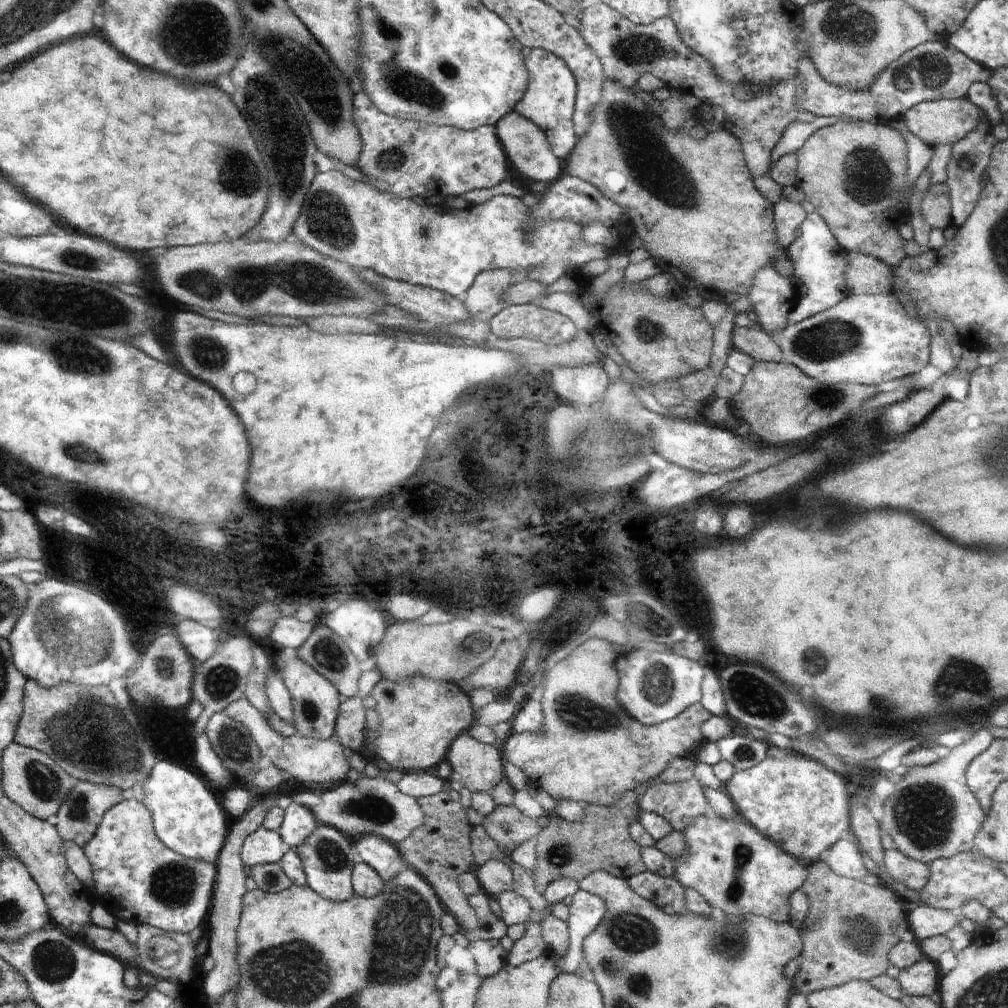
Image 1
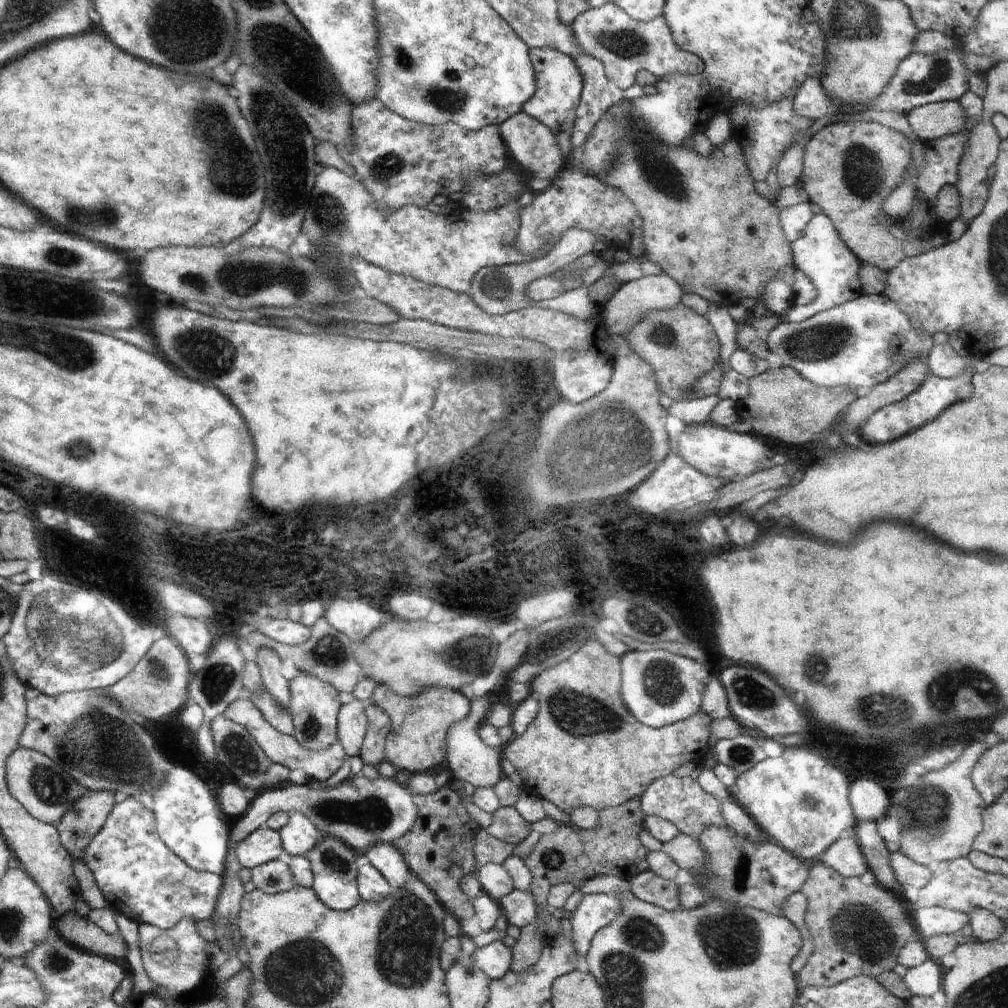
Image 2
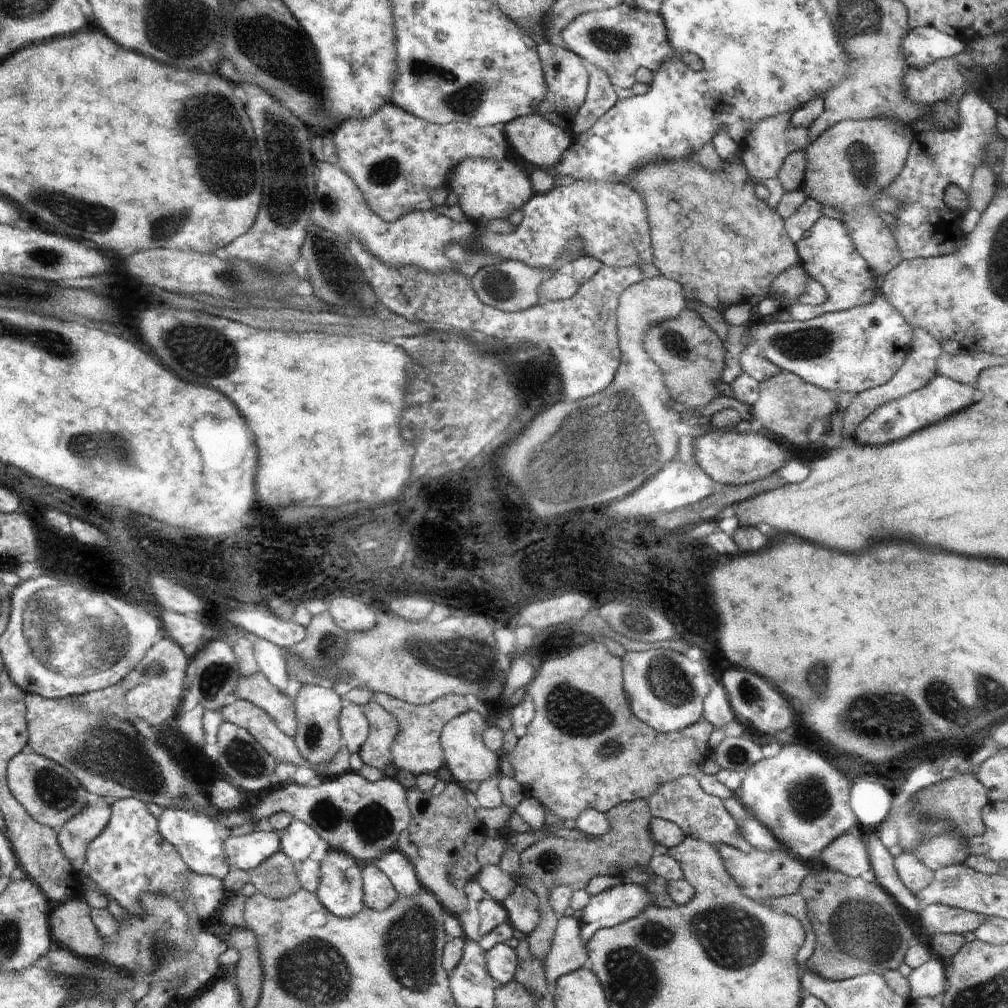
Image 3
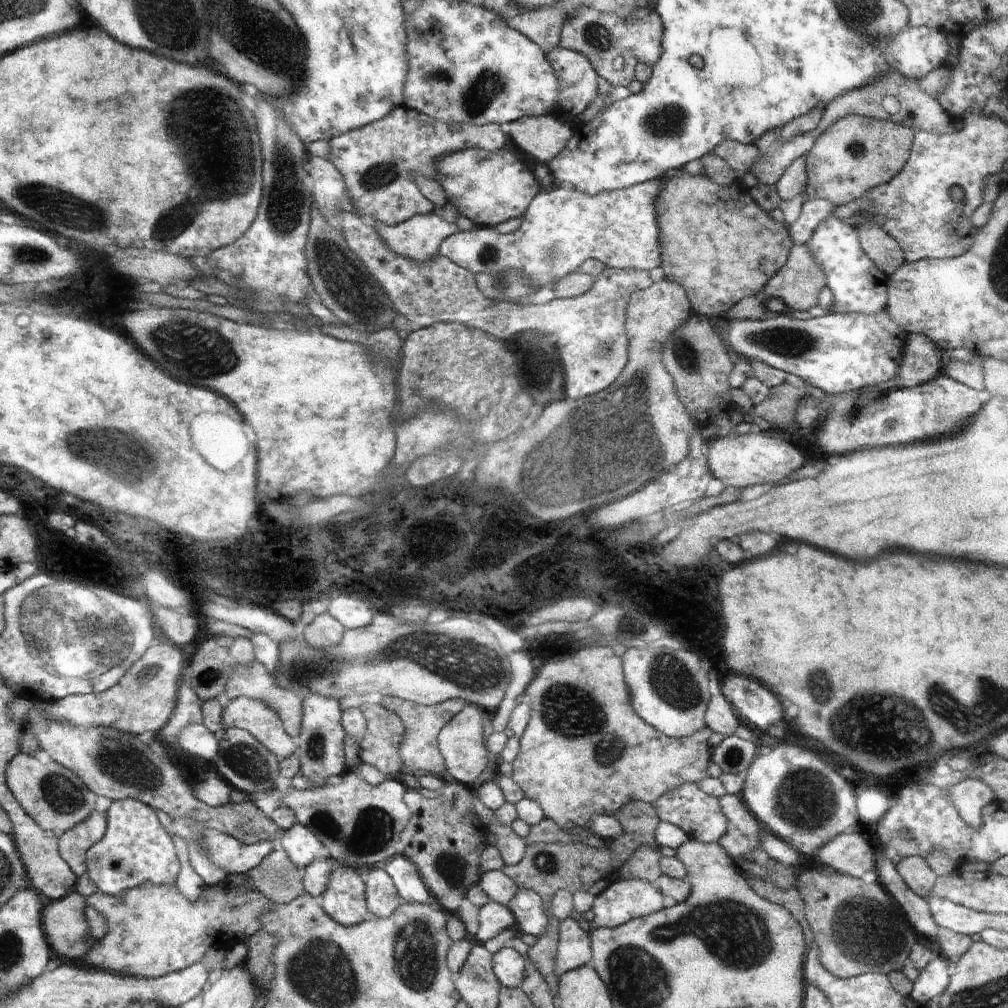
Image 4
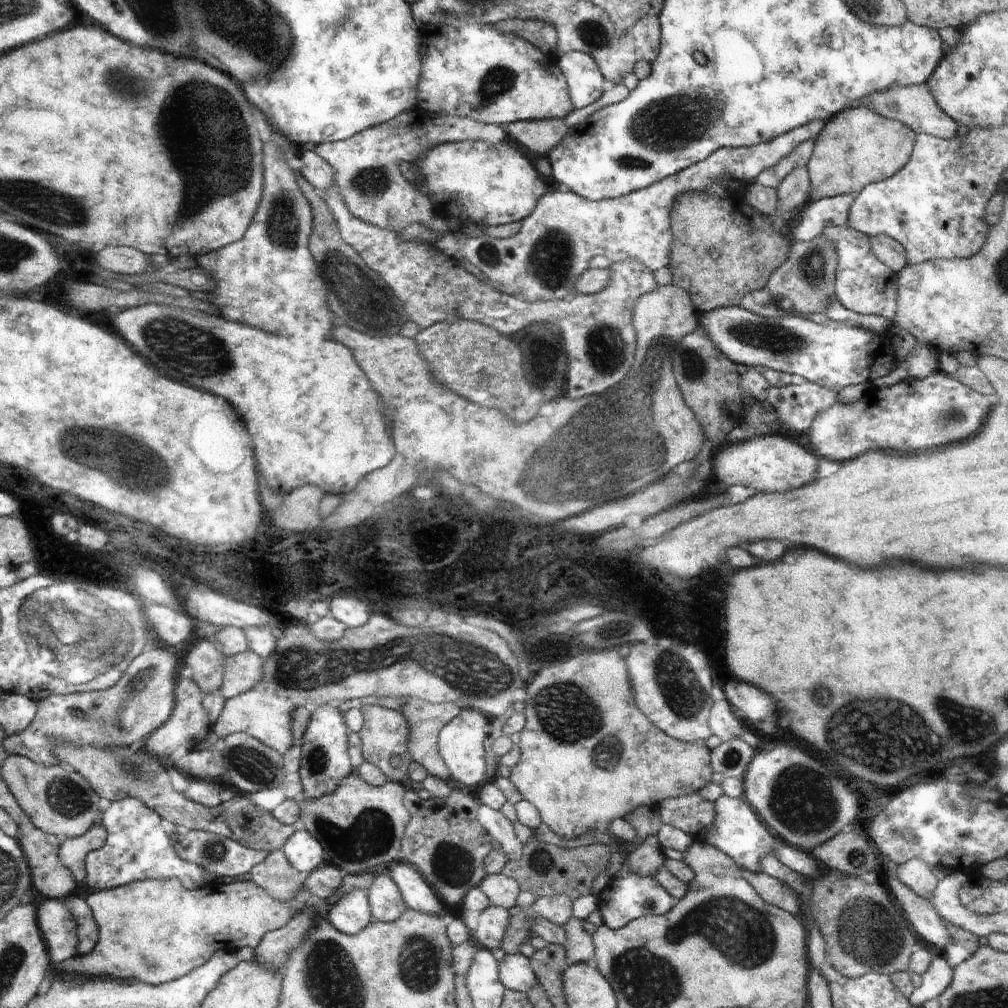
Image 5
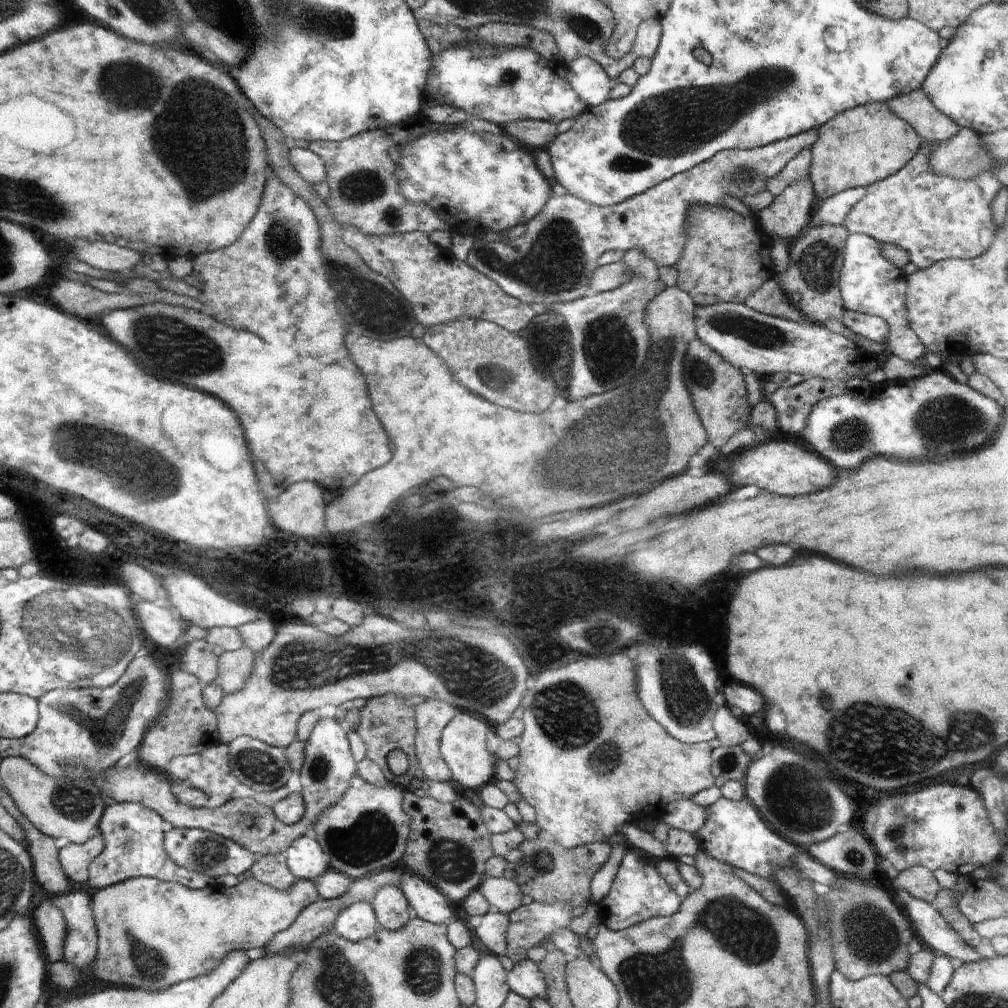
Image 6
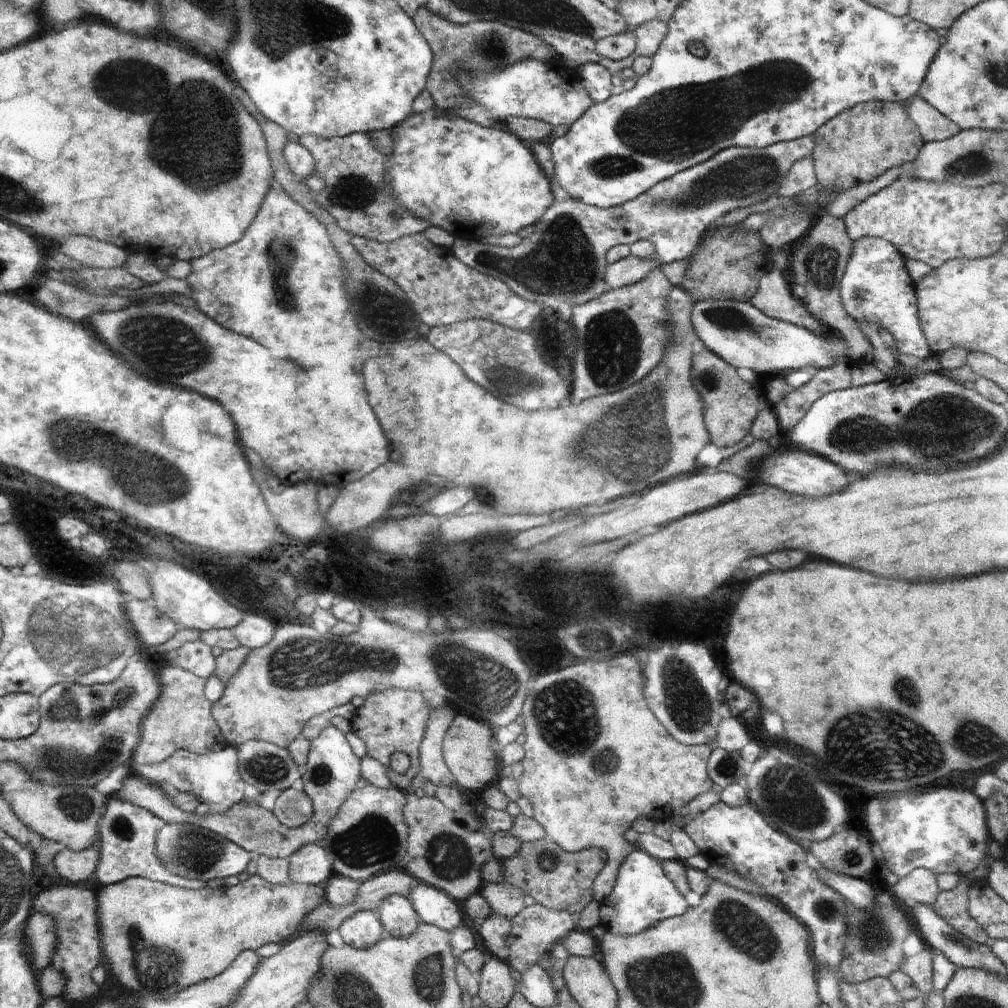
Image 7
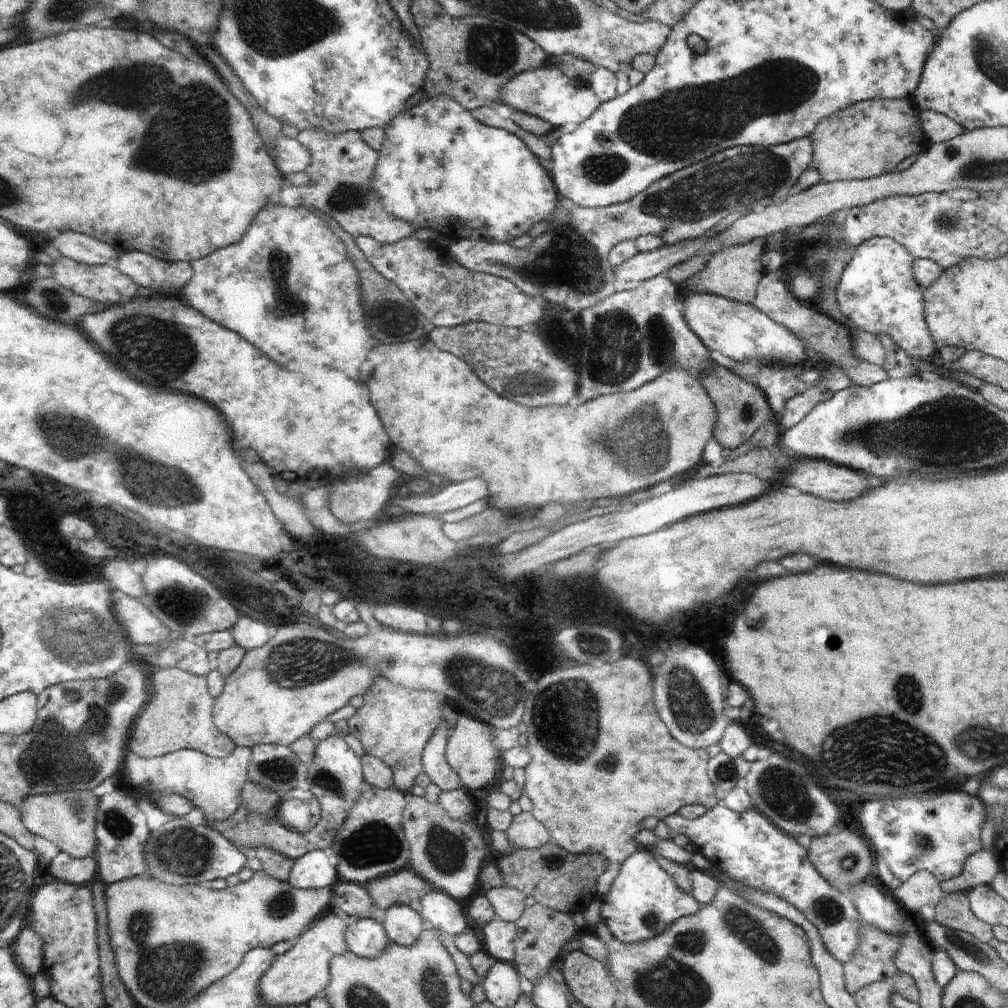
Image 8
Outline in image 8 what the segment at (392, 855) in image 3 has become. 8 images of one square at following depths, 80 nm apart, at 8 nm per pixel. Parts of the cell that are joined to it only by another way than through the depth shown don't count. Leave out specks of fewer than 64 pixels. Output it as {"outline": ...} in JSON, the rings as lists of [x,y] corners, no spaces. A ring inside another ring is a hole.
{"outline":[[[432,890],[425,894],[415,907],[425,923],[440,933],[453,938],[470,931],[462,904],[446,893]]]}

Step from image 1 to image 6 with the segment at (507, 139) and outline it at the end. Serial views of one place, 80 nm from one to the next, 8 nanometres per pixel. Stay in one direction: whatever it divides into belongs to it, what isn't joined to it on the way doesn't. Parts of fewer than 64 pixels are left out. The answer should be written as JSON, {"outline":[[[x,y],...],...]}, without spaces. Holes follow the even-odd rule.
{"outline":[[[524,119],[512,121],[505,125],[504,129],[506,134],[535,152],[535,148],[539,148],[538,150],[546,148],[549,142],[558,135],[556,126],[548,121]]]}

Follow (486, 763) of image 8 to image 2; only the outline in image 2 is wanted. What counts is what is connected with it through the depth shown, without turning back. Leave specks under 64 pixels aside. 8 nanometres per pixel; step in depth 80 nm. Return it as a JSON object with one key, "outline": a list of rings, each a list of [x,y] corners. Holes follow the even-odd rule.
{"outline":[[[484,696],[480,700],[476,700],[471,703],[471,712],[467,714],[464,720],[458,722],[452,730],[450,730],[448,741],[448,770],[453,776],[463,781],[464,783],[473,784],[476,788],[485,786],[494,786],[498,782],[498,778],[502,776],[502,768],[500,768],[500,754],[494,750],[494,747],[490,748],[479,735],[478,728],[480,728],[480,722],[485,722],[484,716],[486,716],[486,708],[484,704],[480,704],[480,701],[488,701],[488,696]]]}

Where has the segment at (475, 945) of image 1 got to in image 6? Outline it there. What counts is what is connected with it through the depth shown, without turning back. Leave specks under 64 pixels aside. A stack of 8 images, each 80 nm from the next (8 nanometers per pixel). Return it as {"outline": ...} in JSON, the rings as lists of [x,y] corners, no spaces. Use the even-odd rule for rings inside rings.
{"outline":[[[529,959],[514,965],[507,974],[507,983],[512,992],[527,999],[546,1000],[547,986],[539,966]]]}

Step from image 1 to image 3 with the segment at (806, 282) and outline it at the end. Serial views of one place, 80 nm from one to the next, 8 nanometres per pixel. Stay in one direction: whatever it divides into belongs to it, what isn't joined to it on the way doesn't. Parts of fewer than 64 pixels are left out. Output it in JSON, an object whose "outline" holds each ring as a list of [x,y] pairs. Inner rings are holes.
{"outline":[[[821,217],[810,228],[809,233],[794,243],[794,246],[804,270],[813,280],[824,286],[827,294],[826,302],[814,307],[802,304],[789,305],[786,311],[792,315],[794,321],[808,321],[828,312],[841,312],[854,306],[862,306],[870,302],[874,296],[880,295],[881,290],[876,286],[872,269],[856,252],[840,219]]]}

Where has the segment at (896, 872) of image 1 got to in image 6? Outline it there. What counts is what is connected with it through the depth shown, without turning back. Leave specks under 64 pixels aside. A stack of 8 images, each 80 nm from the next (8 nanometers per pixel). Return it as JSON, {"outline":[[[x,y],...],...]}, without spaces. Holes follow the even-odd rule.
{"outline":[[[916,865],[908,870],[899,872],[893,880],[896,890],[908,892],[915,899],[935,904],[940,886],[935,879],[934,873],[922,865]]]}

